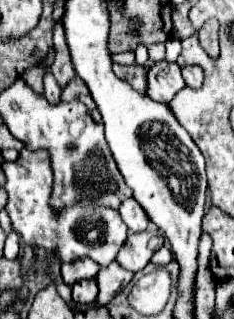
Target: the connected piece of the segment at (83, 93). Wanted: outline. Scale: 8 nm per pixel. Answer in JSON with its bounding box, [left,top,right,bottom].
[62,77,96,111]

